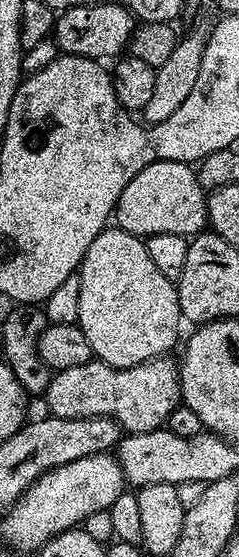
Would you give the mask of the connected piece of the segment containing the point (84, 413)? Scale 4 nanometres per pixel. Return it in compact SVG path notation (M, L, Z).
M172 357L152 359L149 363L139 363L133 367L111 367L93 361L55 372L50 385L44 390L42 402L48 406L47 414L57 419L93 419L96 415L104 415L107 419L115 419L125 432L138 435L158 430L167 424L170 413L181 402L180 369L177 360Z

